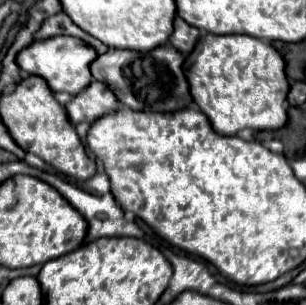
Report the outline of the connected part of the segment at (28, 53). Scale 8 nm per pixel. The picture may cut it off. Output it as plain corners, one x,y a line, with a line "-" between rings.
62,35
62,37
52,37
52,39
46,39
46,41
34,41
30,47
26,47
18,53
16,63
18,63
20,69
28,71
30,75
44,77
52,91
66,91
70,95
78,95
92,81
90,63
96,57
98,57
98,53
94,51
94,47
90,47
82,39

